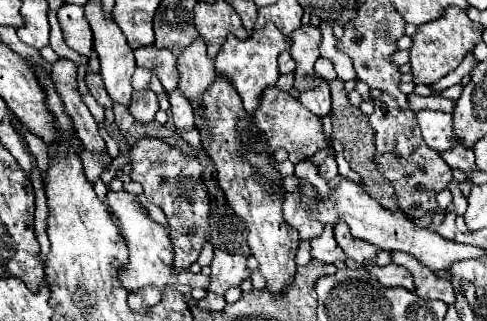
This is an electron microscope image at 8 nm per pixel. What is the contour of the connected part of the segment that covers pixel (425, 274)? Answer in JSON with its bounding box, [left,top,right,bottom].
[393,253,455,305]

